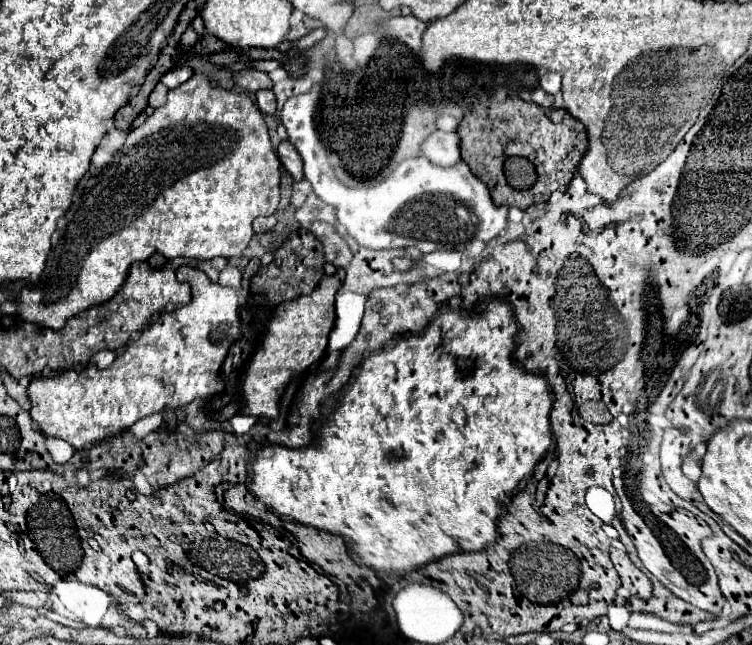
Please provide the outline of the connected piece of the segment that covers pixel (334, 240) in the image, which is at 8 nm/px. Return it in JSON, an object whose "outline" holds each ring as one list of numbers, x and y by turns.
{"outline":[[313,222,309,226,309,230,323,244,323,248,325,248,325,260,327,262,331,262,337,268,345,268,351,262,353,254,349,250,347,242,343,240,343,236,335,230,335,226,331,226,327,222]]}

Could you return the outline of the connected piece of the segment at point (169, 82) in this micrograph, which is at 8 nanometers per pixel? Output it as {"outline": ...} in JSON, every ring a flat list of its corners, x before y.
{"outline":[[181,66,181,68,173,68,173,70,169,70,165,76,163,76,163,84,167,86,167,88,175,88,175,86,179,86,179,84,183,84,187,78,191,78,193,76,193,70,189,68,189,66]]}

